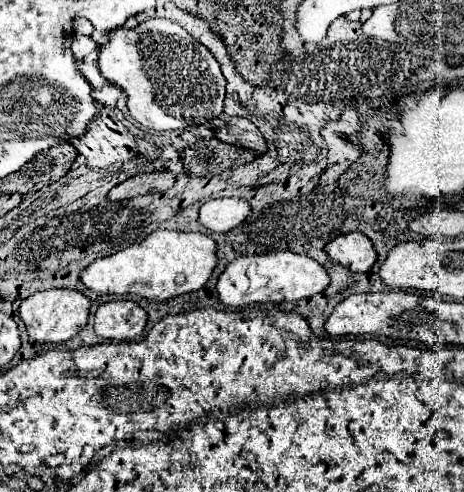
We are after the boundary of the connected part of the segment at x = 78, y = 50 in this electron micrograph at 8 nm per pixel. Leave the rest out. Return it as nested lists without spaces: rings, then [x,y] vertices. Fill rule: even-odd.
[[[76,35],[72,41],[72,51],[76,59],[84,59],[88,53],[92,53],[96,49],[96,43],[92,41],[92,37],[84,37],[84,35]]]

